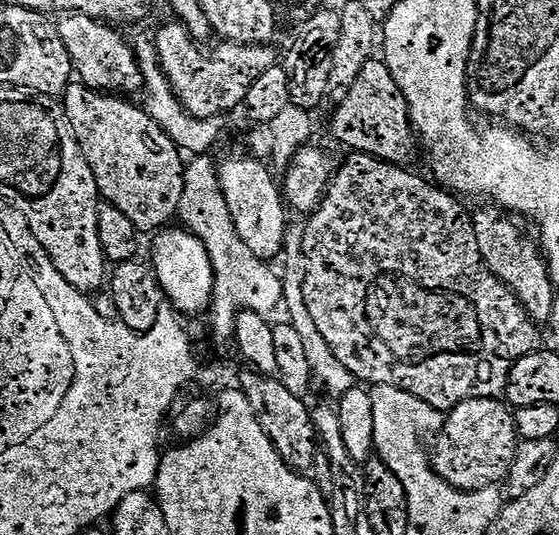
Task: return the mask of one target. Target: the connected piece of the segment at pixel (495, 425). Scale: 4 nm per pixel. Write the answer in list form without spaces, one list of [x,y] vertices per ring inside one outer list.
[[[472,398],[453,406],[445,414],[446,426],[438,437],[434,457],[432,453],[432,468],[449,485],[482,491],[511,472],[520,438],[514,427],[513,412],[502,404],[501,400],[492,398]]]

